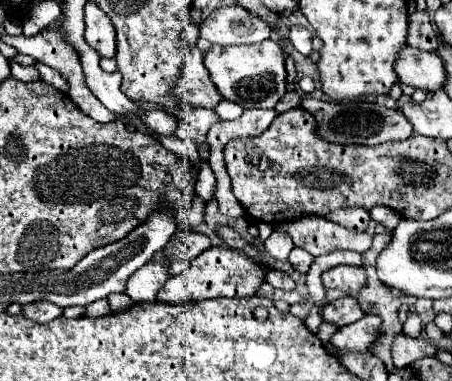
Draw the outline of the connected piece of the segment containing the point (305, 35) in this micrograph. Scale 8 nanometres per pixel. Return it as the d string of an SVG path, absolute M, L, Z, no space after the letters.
M292 25L292 27L290 27L290 39L292 39L294 47L296 47L300 53L304 53L306 57L310 55L310 51L312 51L312 33L310 33L306 27L302 27L302 25Z

